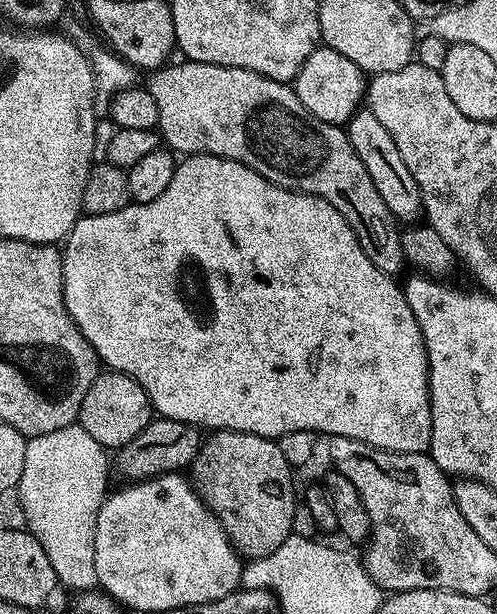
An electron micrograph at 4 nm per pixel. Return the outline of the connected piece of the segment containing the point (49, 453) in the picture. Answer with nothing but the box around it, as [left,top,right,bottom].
[16,427,112,592]

